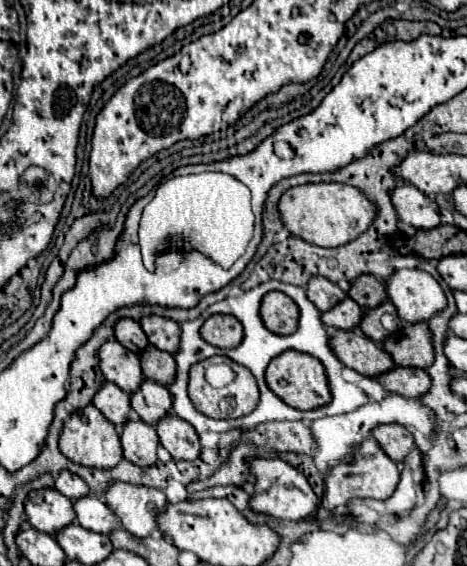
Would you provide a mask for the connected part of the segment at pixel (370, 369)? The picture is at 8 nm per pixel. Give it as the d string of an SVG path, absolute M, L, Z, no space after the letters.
M333 331L333 335L329 337L329 347L343 365L367 377L377 377L395 367L389 353L385 359L381 345L373 343L359 331Z

